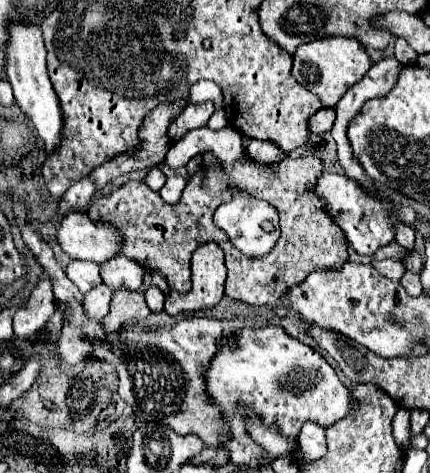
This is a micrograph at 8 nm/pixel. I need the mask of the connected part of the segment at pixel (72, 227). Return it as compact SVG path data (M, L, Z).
M69 212L57 230L57 240L71 258L103 264L123 248L123 234L107 222L93 222L87 212Z

